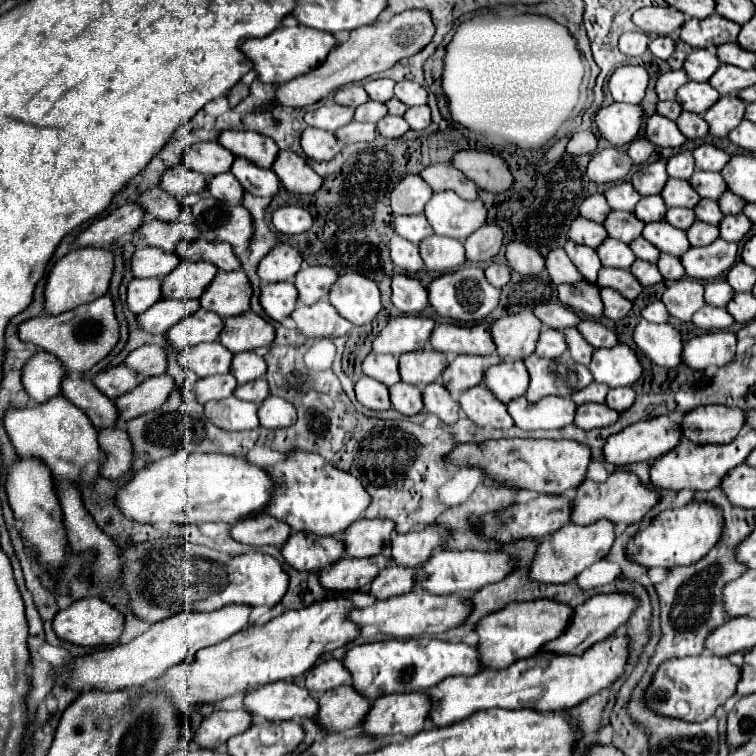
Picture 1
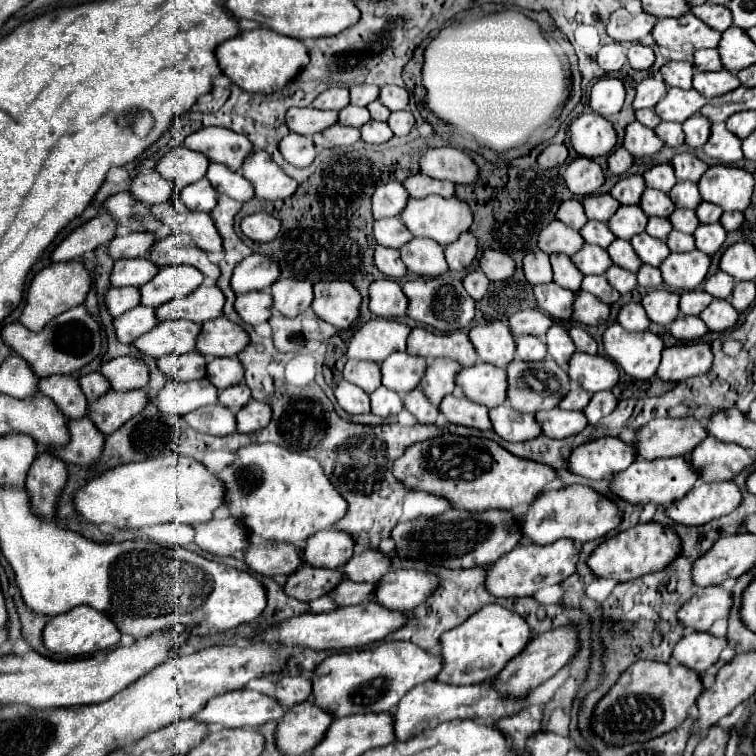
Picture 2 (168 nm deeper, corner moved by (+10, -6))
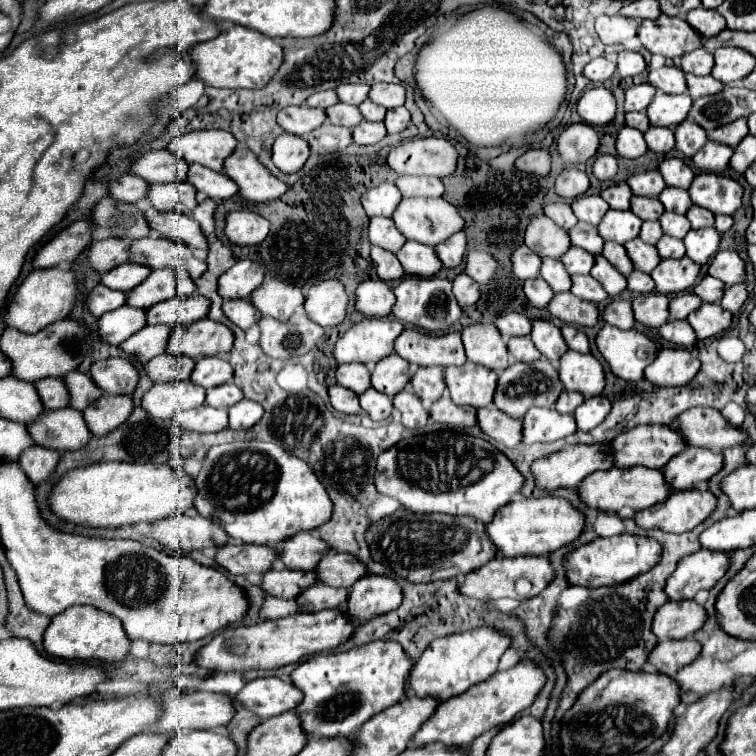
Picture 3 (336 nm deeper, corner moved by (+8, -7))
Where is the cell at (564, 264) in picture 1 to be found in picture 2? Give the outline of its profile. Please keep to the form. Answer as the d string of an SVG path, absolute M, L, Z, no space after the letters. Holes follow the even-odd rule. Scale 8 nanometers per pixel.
M528 251L524 261L522 261L522 269L526 275L526 281L530 285L540 285L540 283L550 283L552 275L550 275L550 261L548 255L542 251Z

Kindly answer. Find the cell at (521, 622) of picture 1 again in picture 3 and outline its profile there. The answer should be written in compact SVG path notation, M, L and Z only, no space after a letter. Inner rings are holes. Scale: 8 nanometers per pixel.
M484 626L484 628L472 628L468 632L452 634L434 640L424 654L420 656L420 662L414 664L410 676L408 676L408 690L414 690L416 696L434 696L440 702L458 696L466 692L472 684L478 684L486 678L490 678L502 654L510 648L512 638L504 636L504 632L496 632L496 628Z

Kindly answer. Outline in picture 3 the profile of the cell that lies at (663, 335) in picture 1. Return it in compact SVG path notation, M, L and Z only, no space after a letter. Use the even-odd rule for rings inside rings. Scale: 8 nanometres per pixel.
M606 324L598 336L596 346L612 372L622 380L642 380L644 368L652 364L658 346L638 330L620 330Z

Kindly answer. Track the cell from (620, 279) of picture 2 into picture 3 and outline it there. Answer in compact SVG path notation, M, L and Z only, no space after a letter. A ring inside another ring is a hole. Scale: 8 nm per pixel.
M596 256L596 264L590 272L610 296L618 296L626 290L626 278L620 276L620 272L616 272L616 268L612 268L612 264L608 264L608 260L604 260L604 256Z

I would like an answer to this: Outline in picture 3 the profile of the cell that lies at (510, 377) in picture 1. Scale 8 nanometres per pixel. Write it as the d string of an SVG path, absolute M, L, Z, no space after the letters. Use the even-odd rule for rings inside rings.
M472 362L458 368L446 368L444 374L452 400L474 408L492 404L492 396L496 394L496 376L496 372Z

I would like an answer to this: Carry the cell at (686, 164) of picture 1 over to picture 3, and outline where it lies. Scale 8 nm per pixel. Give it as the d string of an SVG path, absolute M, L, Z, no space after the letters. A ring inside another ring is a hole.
M658 170L634 174L628 178L628 184L636 196L660 196L660 192L666 188L662 176Z

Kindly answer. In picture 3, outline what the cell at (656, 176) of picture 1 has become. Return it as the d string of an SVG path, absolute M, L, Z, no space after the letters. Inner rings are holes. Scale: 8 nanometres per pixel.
M620 182L620 184L612 184L606 190L602 190L600 194L610 208L614 210L628 210L630 208L630 198L632 198L632 190L628 188L628 182Z

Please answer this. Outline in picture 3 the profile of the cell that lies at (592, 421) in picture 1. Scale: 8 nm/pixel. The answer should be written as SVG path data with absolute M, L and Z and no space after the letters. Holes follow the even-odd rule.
M530 408L524 418L524 444L554 442L576 432L574 416L564 416L552 408Z

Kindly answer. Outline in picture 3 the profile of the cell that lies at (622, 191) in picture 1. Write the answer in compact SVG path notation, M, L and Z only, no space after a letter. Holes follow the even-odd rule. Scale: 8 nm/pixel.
M580 196L572 202L572 210L574 210L576 218L582 220L582 222L588 222L592 226L600 224L600 220L608 212L608 208L610 206L600 196Z

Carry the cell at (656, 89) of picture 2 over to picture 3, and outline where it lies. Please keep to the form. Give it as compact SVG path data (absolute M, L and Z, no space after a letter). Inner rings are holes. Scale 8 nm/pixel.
M638 84L626 90L626 112L630 110L646 110L648 104L652 102L652 98L656 96L656 88L652 88L652 84Z

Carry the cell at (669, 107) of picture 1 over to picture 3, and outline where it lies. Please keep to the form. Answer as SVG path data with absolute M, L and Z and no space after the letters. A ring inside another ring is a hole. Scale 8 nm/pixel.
M628 112L626 126L632 126L632 128L638 128L640 132L646 132L650 128L650 120L648 120L646 112Z

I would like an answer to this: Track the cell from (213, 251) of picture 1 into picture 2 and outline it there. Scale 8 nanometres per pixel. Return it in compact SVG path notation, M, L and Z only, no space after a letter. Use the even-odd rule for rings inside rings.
M168 235L164 239L158 239L148 253L148 259L158 265L158 267L166 267L166 265L180 265L180 263L190 263L196 269L200 269L204 273L204 277L208 281L216 281L220 275L218 265L210 263L206 251L194 247L194 245L184 245L180 241L178 235Z

